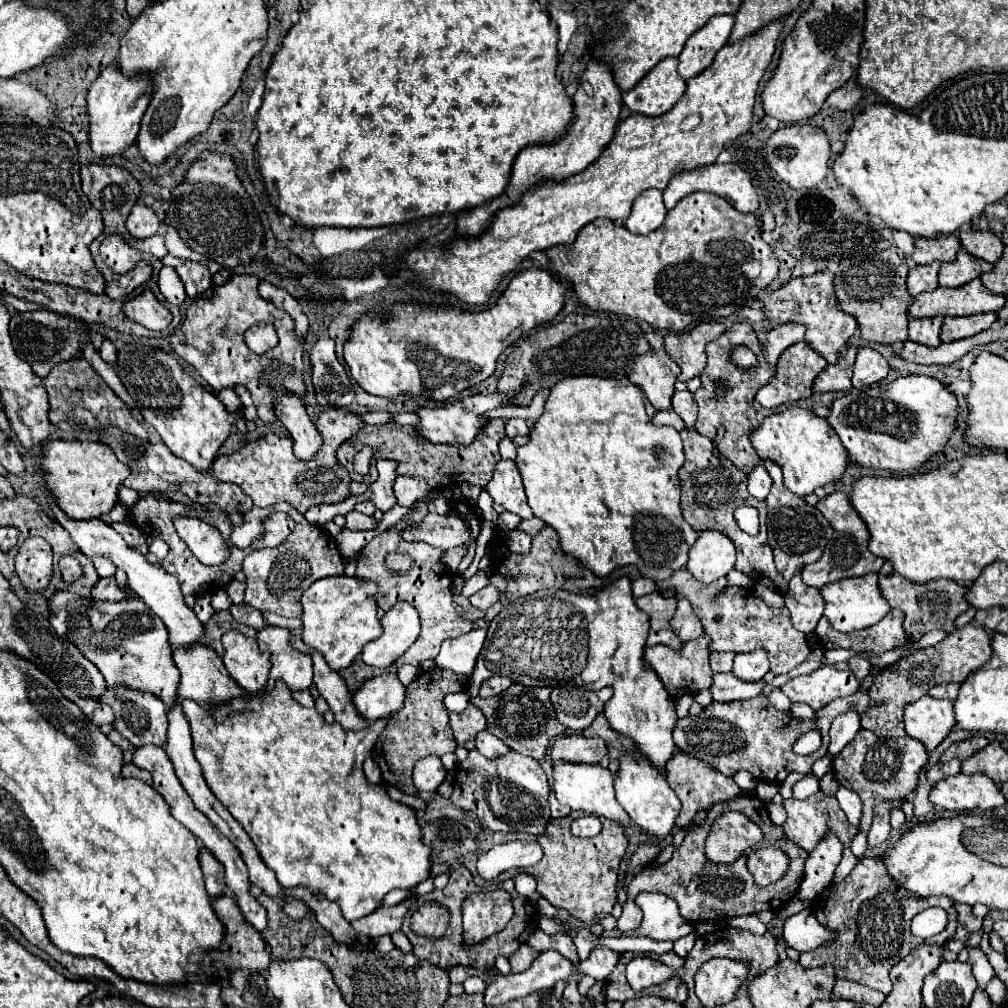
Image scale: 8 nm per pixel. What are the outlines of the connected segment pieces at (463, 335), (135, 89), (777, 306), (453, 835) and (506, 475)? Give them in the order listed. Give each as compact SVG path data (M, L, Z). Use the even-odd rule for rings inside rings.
M527 269L527 271L517 273L517 275L511 279L511 283L509 283L509 287L505 289L505 293L503 293L503 295L499 297L499 301L497 301L491 309L487 309L487 311L475 311L475 313L471 313L471 311L457 311L457 309L447 309L447 307L395 305L395 309L393 309L393 317L389 317L387 321L381 321L381 319L377 319L377 317L375 317L375 319L365 317L365 319L361 319L359 323L353 325L353 333L351 333L351 337L347 339L347 343L345 343L345 363L349 365L353 379L355 379L355 381L357 381L357 383L359 383L369 395L375 395L375 397L387 397L387 399L395 399L397 395L411 395L411 397L421 397L421 395L423 395L425 399L445 401L445 399L449 399L449 397L457 397L457 395L463 393L465 389L469 389L469 387L473 387L473 385L485 381L487 377L491 377L491 375L495 373L497 359L499 359L499 355L503 353L503 349L516 342L523 333L541 326L541 323L553 321L555 315L557 315L557 313L563 309L563 305L565 305L565 291L567 291L567 287L557 279L555 273L545 271L545 269Z
M107 67L91 85L87 93L87 117L89 117L89 145L97 157L123 155L137 139L141 117L151 101L153 83L143 75L127 79L119 75L119 67Z
M829 271L815 273L809 277L797 277L763 299L765 317L769 321L777 321L777 323L787 323L787 321L803 323L807 327L805 341L811 343L811 347L819 355L823 355L827 359L827 363L835 363L839 357L839 351L859 331L859 323L855 321L855 317L851 317L839 309L839 301L837 301L835 289L833 289L833 279L835 279L835 275Z
M437 795L435 801L431 801L427 805L427 811L417 811L417 817L419 817L419 825L423 829L423 843L427 843L431 847L431 861L433 863L453 863L457 859L463 861L463 865L471 871L471 873L477 873L477 857L481 857L483 853L487 853L493 845L499 845L499 843L509 843L509 841L515 841L513 839L513 833L491 833L491 831L485 831L477 817L469 811L463 811L463 809L457 809L449 799Z
M509 459L499 461L497 469L493 473L493 479L487 483L485 489L489 491L493 501L503 505L507 511L511 511L523 519L533 517L533 513L527 505L527 499L525 499L525 489L523 489L519 469L513 461L509 461Z

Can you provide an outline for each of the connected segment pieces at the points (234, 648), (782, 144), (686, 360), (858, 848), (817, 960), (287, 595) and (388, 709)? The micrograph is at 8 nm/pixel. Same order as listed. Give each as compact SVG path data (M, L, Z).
M227 631L227 635L223 635L223 647L223 663L229 675L249 691L249 695L259 693L267 685L271 661L269 655L259 649L257 639L241 631Z
M793 123L777 129L767 141L767 157L775 173L791 187L791 189L811 189L821 183L827 175L827 161L831 157L829 139L823 129L811 127L807 123Z
M701 323L689 331L665 335L665 351L681 367L679 373L681 381L689 381L701 375L707 363L705 347L711 339L723 335L723 331L725 331L723 323Z
M859 831L857 837L855 837L853 843L851 843L851 851L853 851L853 855L855 855L857 859L861 859L863 853L865 853L865 849L867 849L867 835L865 835L863 831Z
M863 857L841 883L829 885L823 895L813 899L817 921L835 931L835 939L815 951L801 953L799 963L803 967L833 965L837 979L849 979L889 995L891 979L887 971L921 943L911 933L911 919L927 907L927 899L911 895L887 875L883 857Z
M279 503L271 509L285 511L287 515L291 515L291 519L295 521L295 529L279 547L253 551L245 557L243 573L247 575L247 579L245 579L247 587L245 587L243 603L251 605L259 611L277 613L281 617L301 617L303 607L299 605L299 599L305 591L305 585L307 583L311 585L313 581L329 577L329 575L343 575L345 563L341 559L335 539L325 529L311 525L301 513L297 513L287 503Z
M383 673L365 681L353 695L353 705L367 721L393 715L405 699L405 687L399 683L395 673Z

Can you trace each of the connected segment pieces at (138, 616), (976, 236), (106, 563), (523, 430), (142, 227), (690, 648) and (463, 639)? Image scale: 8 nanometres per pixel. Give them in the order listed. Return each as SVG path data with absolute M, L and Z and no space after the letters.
M55 593L49 603L51 603L51 625L57 631L57 635L73 643L103 673L109 689L119 687L119 683L127 683L127 687L135 687L135 691L151 691L151 695L159 697L169 709L175 707L179 669L175 669L171 663L173 659L167 627L163 627L163 621L143 601L123 599L117 603L111 601L103 603L95 599L83 599L73 593Z
M973 229L973 231L963 231L959 233L961 239L961 247L979 257L985 259L989 263L997 263L1001 259L1003 253L1003 241L993 233L993 231L981 231L981 229Z
M95 557L93 563L95 563L95 569L97 569L97 573L99 573L101 577L115 577L117 567L115 567L109 559L105 559L105 557Z
M509 419L505 423L505 433L507 433L509 439L513 439L517 435L529 435L529 429L527 429L527 425L525 425L523 419Z
M137 203L131 211L131 215L127 217L127 231L131 233L131 237L135 239L147 239L159 233L159 219L153 213L151 207L145 207L141 203Z
M703 633L695 641L683 643L683 647L681 647L679 653L671 651L665 645L655 645L655 647L647 647L645 649L645 661L659 675L659 679L663 681L663 685L665 685L665 689L667 689L667 693L671 697L675 697L677 693L679 693L679 697L683 697L685 693L687 695L695 695L697 691L701 691L705 687L711 687L711 683L713 683L713 671L711 671L711 665L709 665L707 643L709 643L709 637Z
M473 629L457 639L447 639L441 645L441 653L435 657L435 665L469 677L481 653L485 633L487 633L485 629Z

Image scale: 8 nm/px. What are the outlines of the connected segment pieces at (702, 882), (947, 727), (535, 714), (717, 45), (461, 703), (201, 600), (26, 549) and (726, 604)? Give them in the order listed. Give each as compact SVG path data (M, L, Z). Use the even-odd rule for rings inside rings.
M757 795L739 797L735 803L733 801L717 803L711 809L707 809L707 819L701 825L689 823L687 827L683 827L683 831L685 831L685 839L683 839L681 847L677 847L673 851L673 857L667 863L659 865L653 871L651 869L643 869L639 875L635 875L629 881L629 885L627 885L627 901L623 905L621 917L617 919L617 931L629 933L629 931L633 931L633 929L637 929L641 925L643 913L635 905L635 895L641 893L641 891L659 891L659 893L669 895L671 899L677 901L681 917L685 921L693 923L693 925L701 923L701 921L719 921L719 919L739 917L739 915L751 915L751 913L759 913L759 911L765 911L765 909L777 911L785 901L789 901L797 893L801 877L803 877L803 863L807 859L807 851L803 851L799 845L783 839L785 831L769 819L767 807ZM729 809L741 811L751 821L759 823L759 827L765 833L765 839L763 839L765 843L761 843L761 847L773 845L773 847L779 847L781 851L785 851L789 855L789 867L787 867L785 875L777 883L771 883L767 887L741 887L741 871L731 871L731 865L719 867L719 865L707 861L707 857L705 857L705 839L707 839L707 833L711 829L711 823L713 823L713 819L717 815L721 815L723 811L729 811ZM715 917L719 917L719 919L715 919Z
M929 695L905 707L905 731L919 739L927 751L933 751L953 729L955 713L951 699L933 699Z
M513 683L507 691L495 697L489 697L489 699L475 697L471 699L471 703L475 703L475 707L483 711L487 719L487 731L491 731L491 735L499 737L513 751L519 751L539 761L547 755L551 739L557 735L565 735L567 731L567 727L555 721L555 707L551 703L551 691L553 691L551 687L525 687L521 683Z
M715 15L701 27L695 35L691 35L679 55L679 75L683 79L691 79L703 69L707 69L715 57L715 53L727 45L729 33L735 25L733 15Z
M467 691L465 693L451 693L451 695L447 695L447 699L445 699L445 707L451 711L451 713L461 713L467 705L469 705L469 695L467 695Z
M201 595L201 597L197 597L197 603L195 603L193 611L197 613L197 617L199 617L201 623L207 623L207 619L211 619L211 613L215 613L213 607L209 605L209 595Z
M25 539L15 557L17 575L29 593L43 593L53 577L53 553L45 539Z
M679 569L671 579L659 583L659 591L675 587L677 597L687 597L691 605L695 607L695 613L703 621L705 633L711 637L709 651L733 651L733 653L749 653L755 649L765 649L771 657L771 671L775 675L789 673L793 667L803 663L811 649L805 643L805 635L793 629L789 615L775 617L769 607L757 597L751 595L751 591L741 587L725 585L725 579L719 579L715 583L699 583L687 569Z

